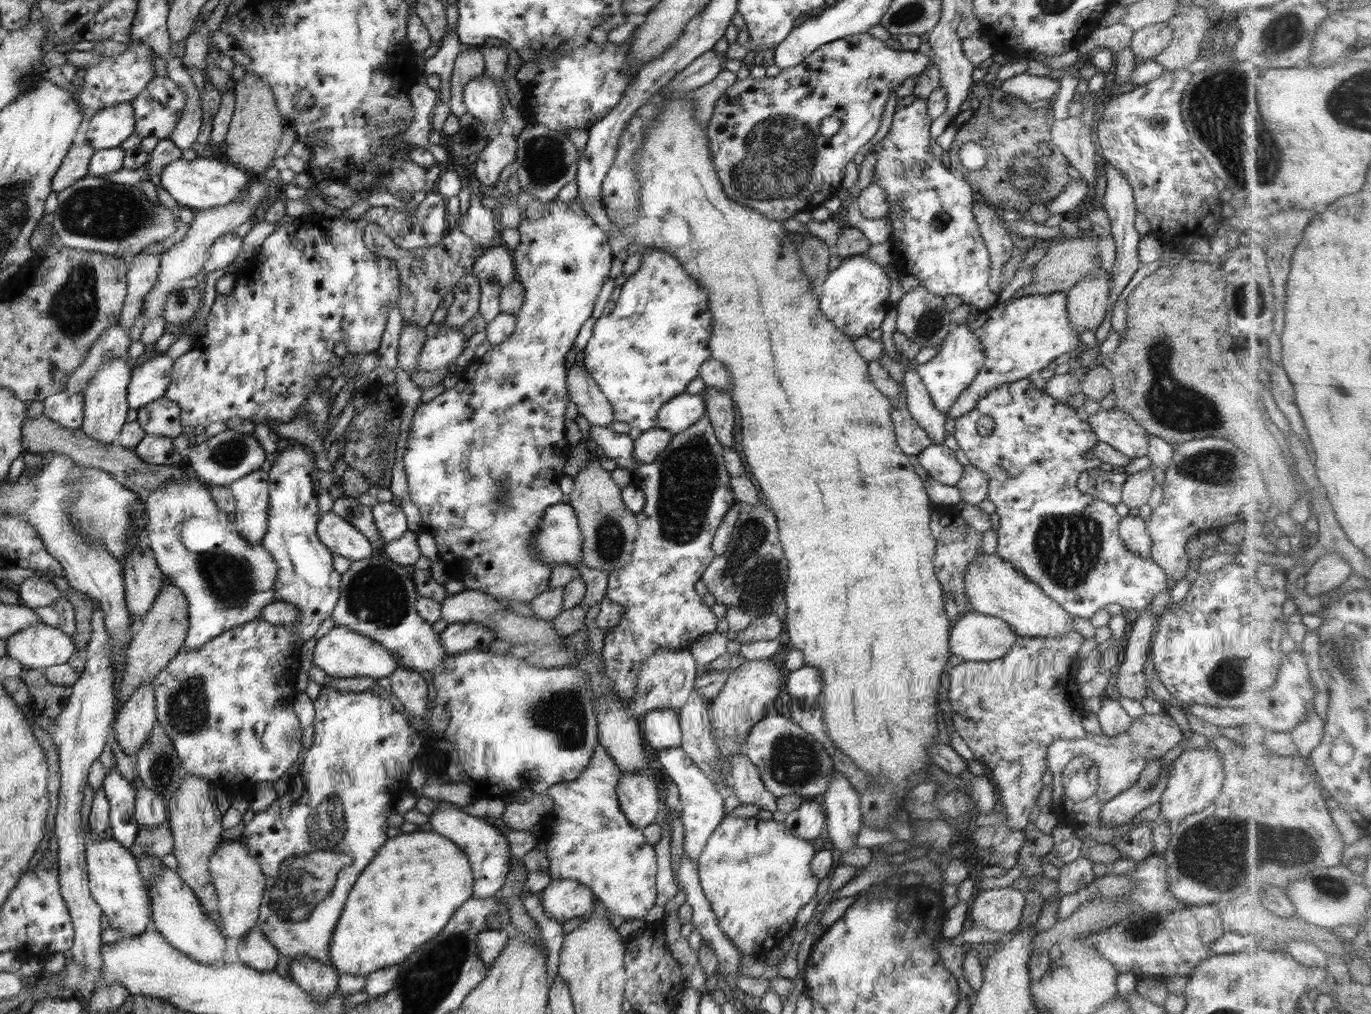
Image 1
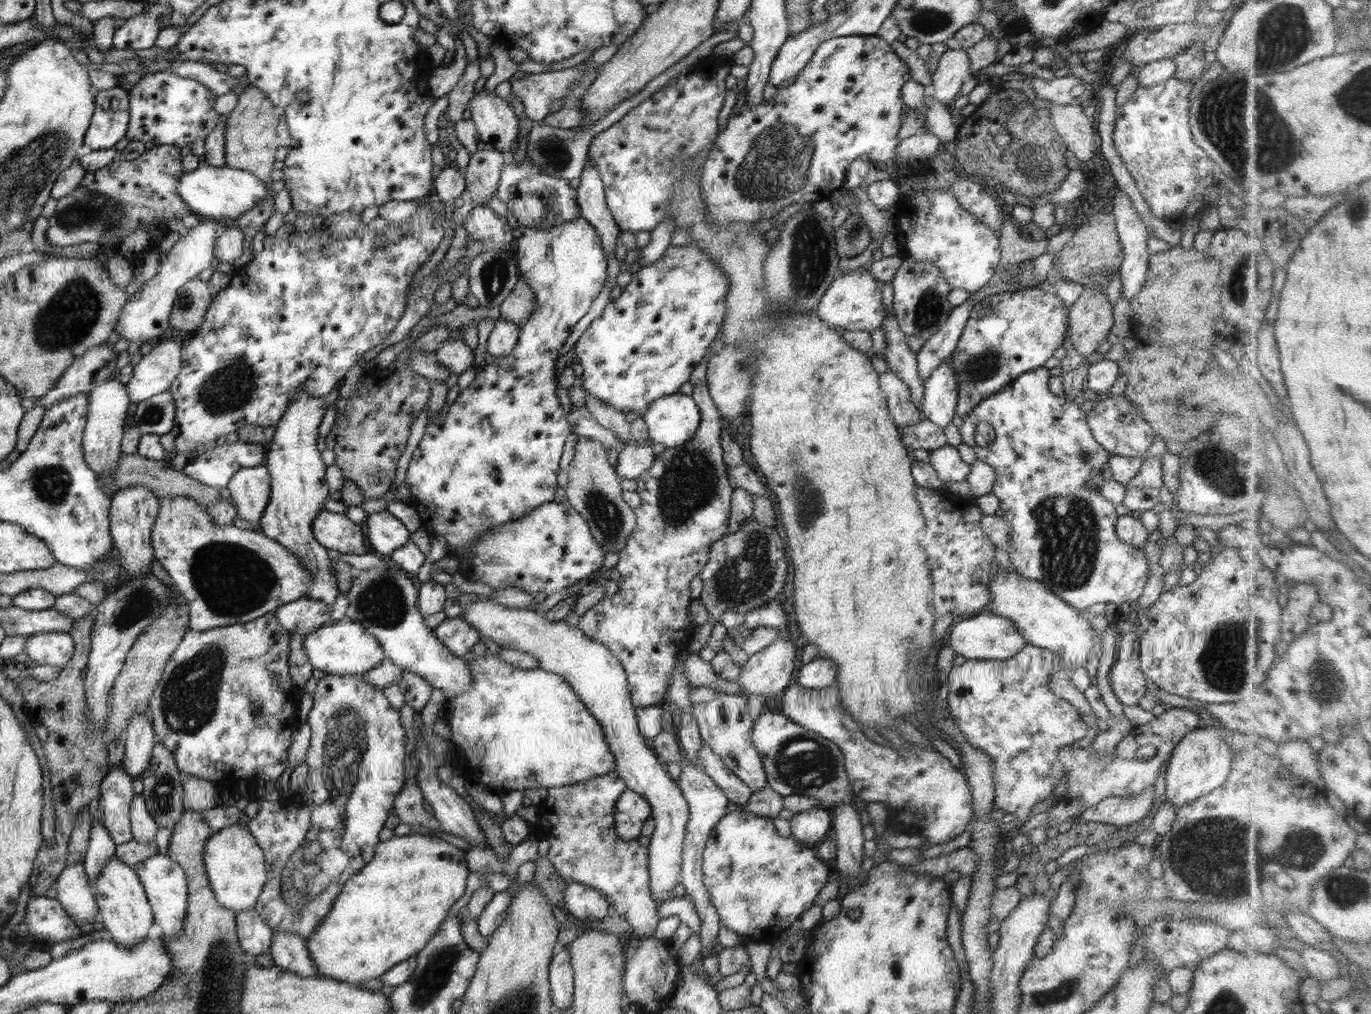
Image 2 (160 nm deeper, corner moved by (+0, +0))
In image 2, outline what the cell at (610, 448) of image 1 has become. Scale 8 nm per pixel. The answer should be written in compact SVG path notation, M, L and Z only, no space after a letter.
M572 405L566 418L571 432L578 435L578 437L600 442L608 451L611 448L618 451L622 447L622 441L612 431L604 428L585 406Z

